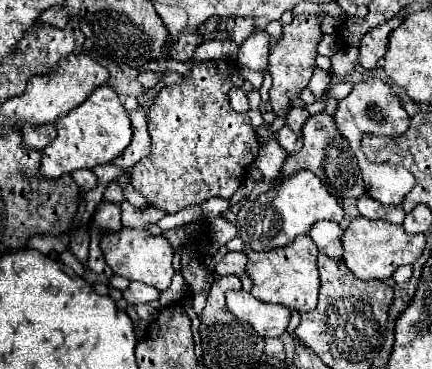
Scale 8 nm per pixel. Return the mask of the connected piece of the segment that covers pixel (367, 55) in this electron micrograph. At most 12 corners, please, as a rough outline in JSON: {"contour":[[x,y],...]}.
{"contour":[[400,17],[368,31],[360,41],[358,63],[366,71],[378,67],[388,47],[388,35]]}

